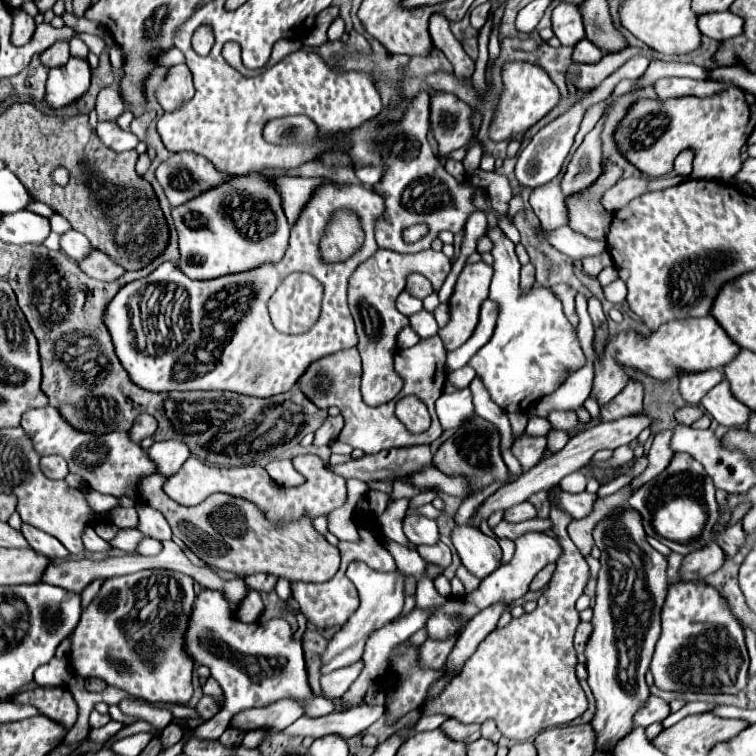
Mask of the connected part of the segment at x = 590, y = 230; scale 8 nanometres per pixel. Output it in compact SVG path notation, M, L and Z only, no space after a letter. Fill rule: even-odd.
M605 162L605 176L589 190L589 196L575 196L573 200L567 200L569 208L569 226L577 232L583 232L585 236L593 238L605 238L609 232L611 216L603 216L601 210L601 194L619 180L621 170L615 164Z

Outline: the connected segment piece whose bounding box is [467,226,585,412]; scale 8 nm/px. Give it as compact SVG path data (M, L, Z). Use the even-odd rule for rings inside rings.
M499 226L487 230L493 242L493 280L489 298L499 302L497 328L491 340L467 362L483 380L493 402L505 412L527 412L539 398L551 394L567 368L579 370L585 364L577 334L561 310L561 302L545 286L535 285L527 296L519 296L519 260L515 244Z

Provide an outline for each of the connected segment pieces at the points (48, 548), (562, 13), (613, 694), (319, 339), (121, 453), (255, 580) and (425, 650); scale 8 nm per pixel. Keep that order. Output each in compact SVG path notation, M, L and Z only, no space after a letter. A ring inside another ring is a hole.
M23 524L21 532L23 532L23 536L27 536L27 540L29 540L29 544L31 544L31 548L35 552L45 554L49 558L67 558L69 556L67 548L57 538L53 538L53 536L41 532L41 530L37 530L35 526Z
M559 2L559 6L553 8L551 22L555 36L561 40L563 46L575 46L585 36L581 14L571 2Z
M623 508L621 510L621 516L623 516L623 536L619 536L619 514L609 514L605 516L603 520L597 522L595 530L593 530L593 538L595 538L595 546L601 550L601 570L599 570L599 576L597 576L597 596L595 596L595 606L593 606L593 618L591 618L591 626L593 626L593 632L585 644L585 658L587 658L587 672L589 672L589 686L593 690L593 696L597 700L597 712L591 720L591 726L595 728L597 732L597 746L605 744L605 742L611 742L611 752L613 752L613 746L619 738L623 738L631 728L633 728L633 716L635 712L641 708L641 704L647 700L649 696L649 686L645 682L645 674L649 670L649 664L651 664L651 656L655 652L655 642L659 640L659 632L661 632L661 620L659 620L659 614L661 614L661 608L663 608L663 602L665 602L665 596L667 596L667 558L663 554L659 554L649 542L647 542L647 536L643 532L643 524L641 524L641 516L637 514L637 510L633 508Z
M327 184L317 188L313 200L309 202L309 208L301 212L301 220L297 220L297 224L291 228L289 248L281 262L265 264L261 268L255 268L255 272L239 272L203 282L185 276L177 264L163 262L145 280L123 286L107 308L105 324L111 332L115 352L125 370L129 372L131 380L151 392L229 390L245 396L269 398L291 390L315 360L358 343L355 323L347 301L348 280L357 264L373 256L373 252L377 250L373 220L383 210L383 198L367 186ZM337 210L353 210L359 216L363 230L363 246L349 260L329 264L321 258L319 250L323 232ZM291 272L307 272L325 286L323 312L317 324L307 334L299 336L281 334L273 326L267 312L269 296L273 294L277 284ZM149 284L177 284L177 288L181 288L185 296L189 296L189 332L185 332L185 340L181 340L181 344L177 344L173 352L165 352L161 356L149 356L139 352L129 324L129 298L137 296L137 292L143 292Z
M55 406L29 410L21 420L21 428L25 430L27 438L33 442L33 448L39 456L45 454L63 456L67 460L69 472L81 476L91 490L97 490L101 494L111 494L111 496L127 494L131 500L137 500L139 480L155 472L155 466L149 460L147 452L139 444L135 444L127 432L115 430L107 434L95 434L95 432L77 430L63 418L59 408Z
M253 574L253 576L247 576L245 582L247 582L247 586L253 588L253 590L271 592L271 590L275 590L277 578L275 578L275 576L269 576L269 574Z
M425 640L419 646L417 662L421 664L421 668L439 670L439 668L443 668L451 648L453 648L453 640L443 640L443 642L439 642L439 640Z

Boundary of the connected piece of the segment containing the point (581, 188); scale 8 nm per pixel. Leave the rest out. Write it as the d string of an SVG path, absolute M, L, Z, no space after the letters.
M601 122L585 136L581 146L571 154L561 180L561 190L565 198L587 192L603 174L603 154L601 154L599 132L601 132Z

